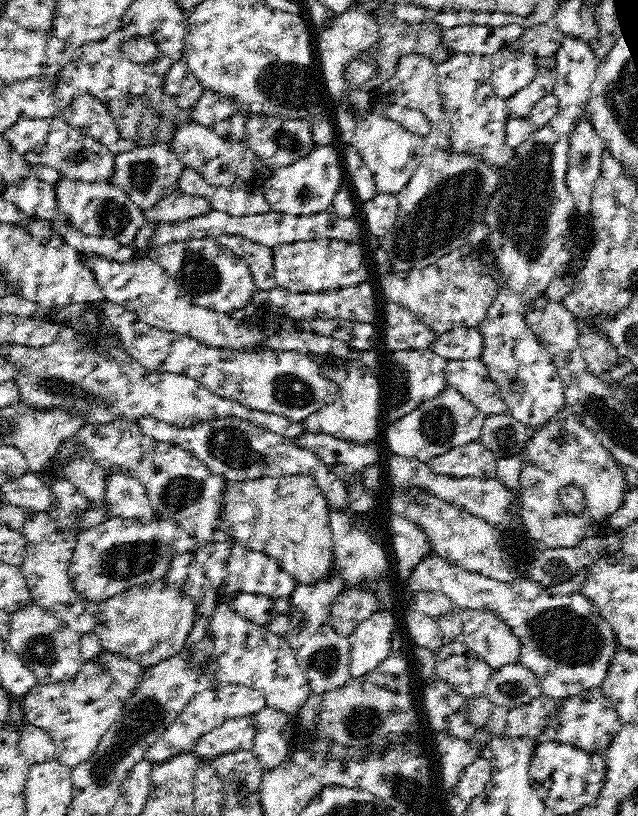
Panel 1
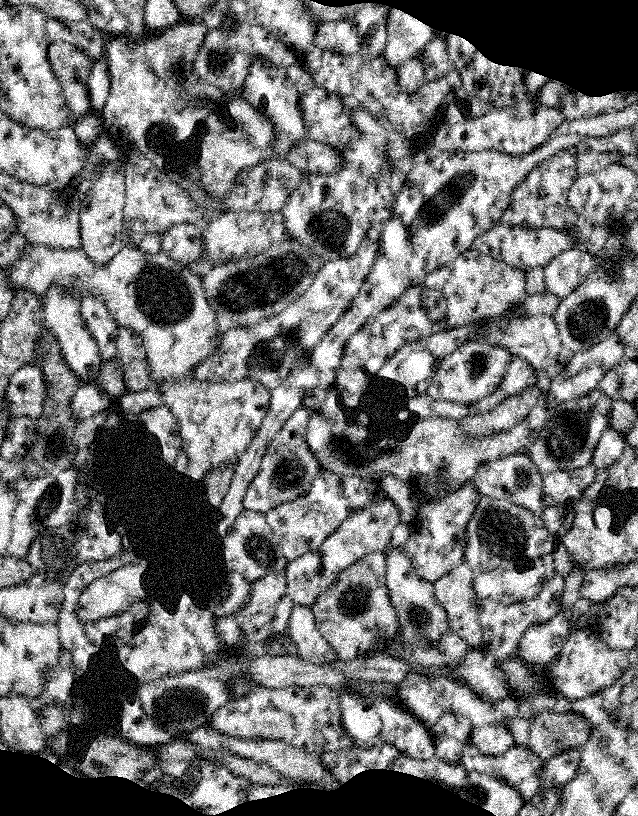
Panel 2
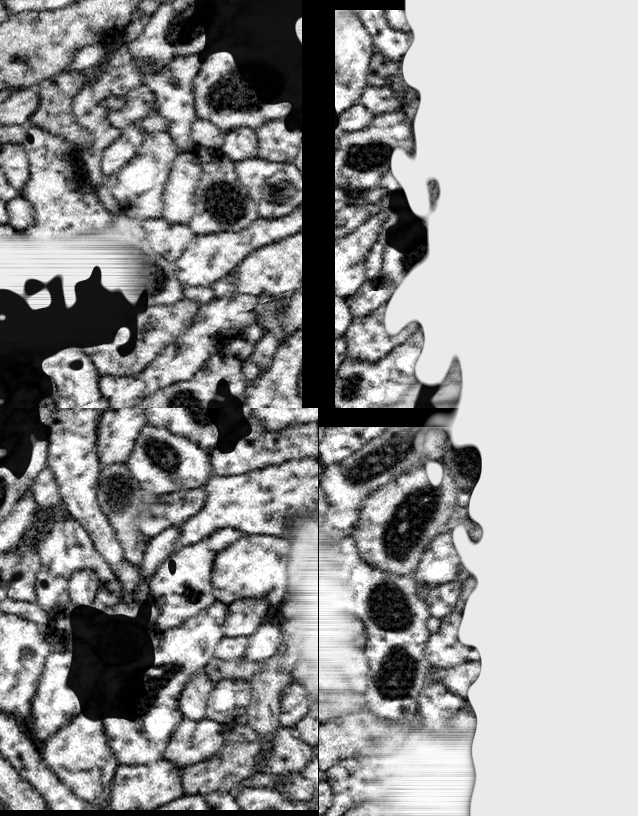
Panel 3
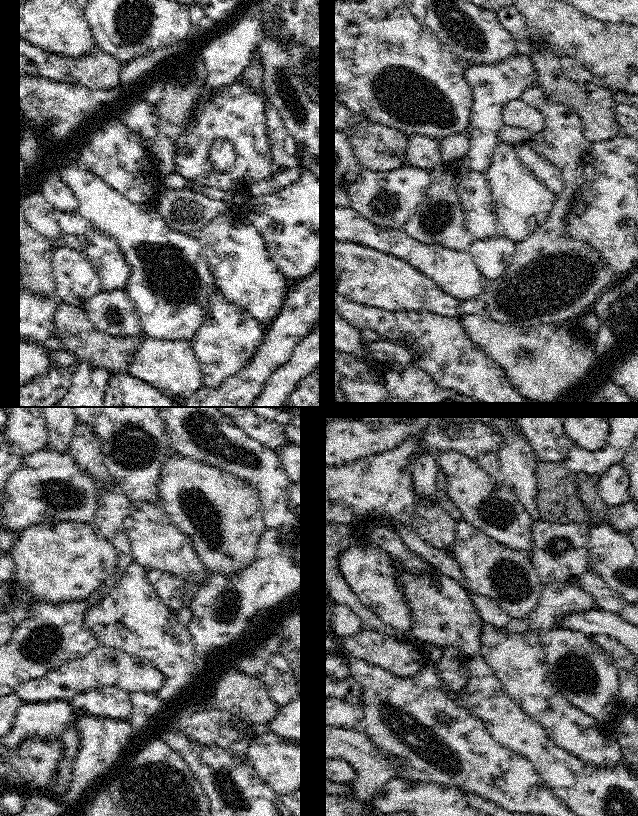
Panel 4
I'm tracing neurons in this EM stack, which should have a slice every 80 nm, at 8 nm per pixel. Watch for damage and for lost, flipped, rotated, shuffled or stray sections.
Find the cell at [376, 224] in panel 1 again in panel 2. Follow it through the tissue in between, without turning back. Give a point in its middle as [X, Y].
[454, 591]

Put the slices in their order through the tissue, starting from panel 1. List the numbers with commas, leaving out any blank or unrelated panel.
1, 4, 3, 2

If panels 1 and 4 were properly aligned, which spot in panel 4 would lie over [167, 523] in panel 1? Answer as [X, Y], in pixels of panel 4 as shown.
[111, 473]

